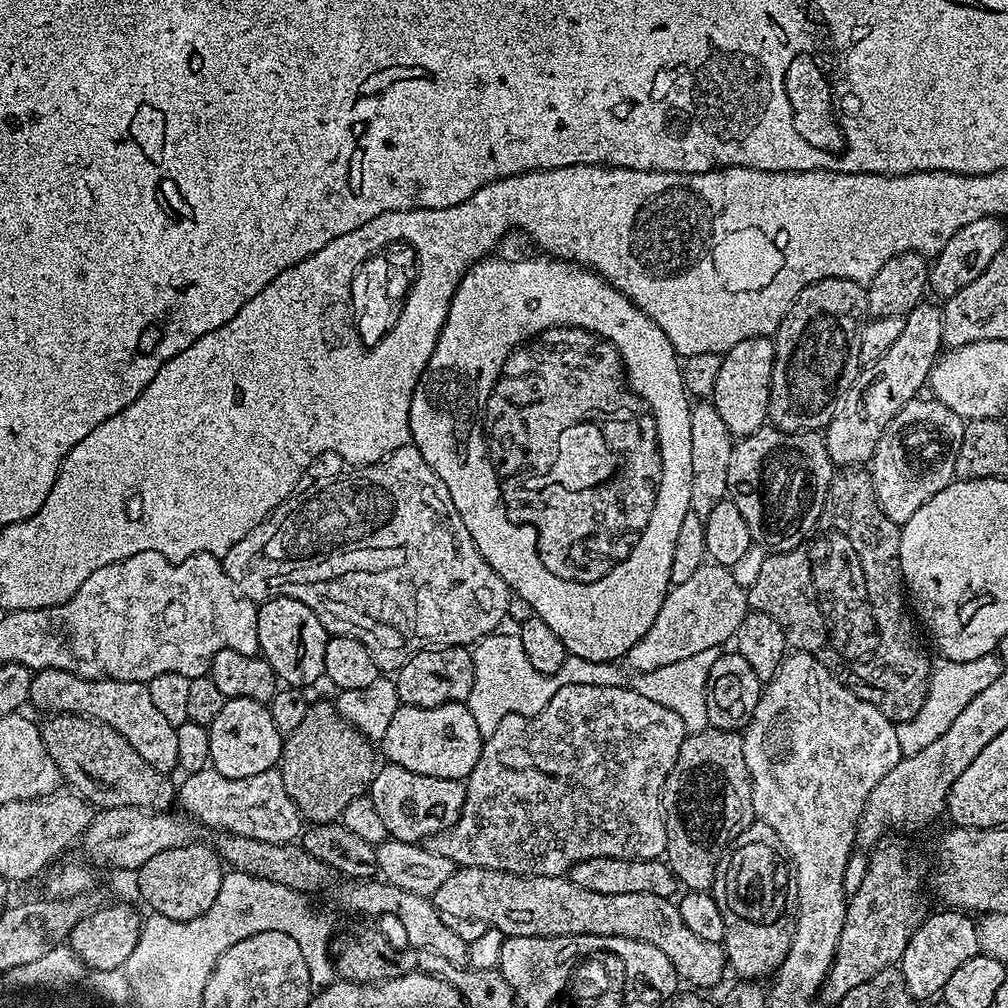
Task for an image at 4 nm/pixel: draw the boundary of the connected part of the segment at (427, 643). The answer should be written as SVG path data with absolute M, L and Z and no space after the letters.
M411 442L394 450L377 464L365 465L358 471L352 470L348 477L342 476L338 480L330 481L328 485L317 490L316 497L293 494L285 498L281 504L277 504L275 510L269 512L267 519L262 520L258 526L252 528L250 534L242 538L242 542L229 545L228 551L223 553L222 563L236 589L257 602L271 600L273 596L289 596L310 606L319 612L321 617L327 618L330 615L330 606L338 598L348 600L348 612L336 614L332 620L327 621L326 627L329 633L349 636L362 642L362 646L366 646L371 655L376 653L384 642L392 642L392 632L396 638L400 636L400 640L406 642L415 652L437 646L472 646L484 637L493 635L503 625L500 623L505 623L508 615L508 584L489 566L486 558L482 558L478 546L474 546L474 538L470 538L470 530L466 530L466 522L462 522L450 498L450 490L446 490L438 474L434 474L426 458L422 458L416 445Z

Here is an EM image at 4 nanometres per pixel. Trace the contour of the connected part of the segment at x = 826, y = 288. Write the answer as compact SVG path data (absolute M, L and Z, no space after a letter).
M828 278L806 286L806 290L798 294L798 298L792 303L774 333L776 354L768 403L768 420L771 427L780 428L783 432L814 432L827 429L828 423L840 409L844 395L860 377L860 329L867 316L868 293L862 284Z

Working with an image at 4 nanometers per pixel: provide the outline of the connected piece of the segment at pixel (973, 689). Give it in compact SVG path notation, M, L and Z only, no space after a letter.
M996 654L974 658L970 662L944 660L937 668L935 665L930 672L928 697L922 710L914 719L896 724L901 753L904 756L913 756L918 754L918 750L930 746L934 738L942 738L942 734L950 730L950 722L954 722L954 718L958 718L958 714L962 714L962 710L966 710L966 706L970 706L974 697L982 694L982 690L986 690L986 686L990 686L990 682L994 682L1000 676L1001 671L1002 661Z

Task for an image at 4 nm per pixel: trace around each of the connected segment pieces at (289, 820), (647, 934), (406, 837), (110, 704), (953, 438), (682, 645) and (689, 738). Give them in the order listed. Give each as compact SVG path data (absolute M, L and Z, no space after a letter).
M209 766L197 772L189 772L183 779L178 784L179 807L184 807L198 823L205 824L208 828L217 828L217 833L275 844L291 844L301 835L302 817L290 794L286 794L279 767L266 770L262 774L254 774L254 778L226 778Z
M457 867L454 874L450 874L450 878L446 878L446 883L438 886L438 890L430 897L432 904L439 910L441 917L456 920L477 920L480 926L496 928L505 936L577 936L578 934L590 934L591 936L625 936L626 938L634 938L642 942L650 942L654 946L658 946L658 950L662 950L670 962L674 962L674 970L679 974L681 981L697 984L697 989L708 990L711 984L716 984L724 976L724 968L726 972L726 953L723 943L715 940L707 940L699 936L692 927L682 918L679 907L669 897L659 896L658 894L594 894L594 890L582 890L582 886L575 884L573 880L568 879L567 875L563 876L516 876L512 872L503 872L502 870L490 870L489 868L461 868Z
M385 763L376 769L370 795L391 839L420 844L458 822L464 805L464 790L465 785L459 780L414 774L414 770Z
M41 668L30 682L31 707L41 708L44 714L83 714L105 720L154 770L175 773L178 768L178 734L176 725L166 722L154 706L147 684L121 680L87 680L57 668Z
M917 398L911 400L899 414L886 426L884 434L878 438L870 461L872 484L876 491L875 503L887 520L903 526L906 521L934 494L938 494L951 484L956 476L956 461L949 456L930 456L920 460L918 454L936 448L944 452L953 442L959 442L966 431L965 421L954 410L940 404L935 398Z
M706 562L698 566L698 571L691 578L675 585L664 599L662 610L654 620L654 626L635 646L631 648L626 657L626 664L633 673L653 672L662 666L670 666L674 662L682 662L682 658L694 658L694 654L702 654L702 650L720 648L733 635L740 631L740 624L748 615L748 593L745 585L738 583L731 568L723 568L721 564Z
M709 726L685 735L676 764L664 783L664 821L668 835L666 863L677 881L693 892L707 892L713 887L712 883L717 883L732 845L757 819L752 801L752 779L748 777L746 766L744 737L731 727L716 727L720 728Z

